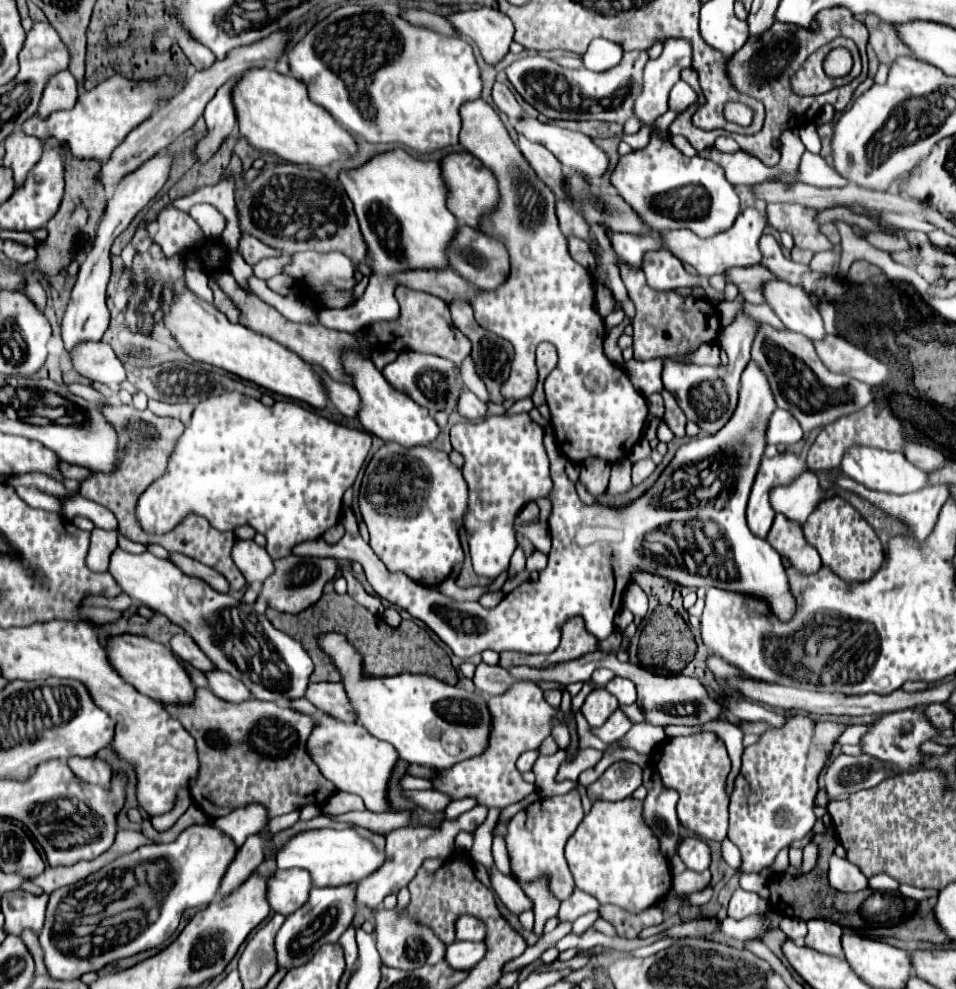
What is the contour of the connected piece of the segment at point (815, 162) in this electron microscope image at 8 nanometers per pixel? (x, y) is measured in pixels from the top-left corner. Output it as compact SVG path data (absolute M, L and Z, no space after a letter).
M804 152L802 154L802 162L800 162L800 174L798 174L800 182L806 182L806 178L810 178L812 186L846 186L846 178L842 178L834 168L830 168L820 154L812 154L812 152Z

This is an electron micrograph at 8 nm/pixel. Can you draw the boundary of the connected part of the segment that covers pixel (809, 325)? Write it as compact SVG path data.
M766 282L762 286L766 304L774 310L774 314L782 320L784 326L788 326L794 332L804 334L810 340L822 340L824 338L824 326L818 310L812 306L808 292L802 290L802 286L794 286L790 282Z

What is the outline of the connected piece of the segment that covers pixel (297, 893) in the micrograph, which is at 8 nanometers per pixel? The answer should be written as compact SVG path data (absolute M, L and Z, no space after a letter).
M290 868L270 874L270 882L266 882L266 888L266 900L270 902L270 908L286 916L306 902L308 892L312 890L312 882L306 870Z

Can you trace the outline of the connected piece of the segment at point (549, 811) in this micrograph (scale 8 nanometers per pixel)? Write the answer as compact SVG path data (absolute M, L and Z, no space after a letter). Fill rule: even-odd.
M570 790L562 796L540 798L518 814L514 814L506 832L506 848L510 856L510 872L516 882L530 884L540 878L548 878L550 892L556 900L562 902L570 898L570 894L574 892L574 878L566 866L564 844L582 822L582 816L584 812L578 790Z

